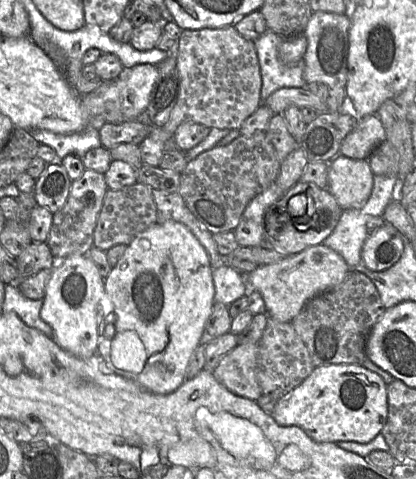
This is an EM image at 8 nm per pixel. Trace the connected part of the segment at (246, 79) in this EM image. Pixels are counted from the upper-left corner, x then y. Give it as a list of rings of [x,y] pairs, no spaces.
[[[233,26],[220,28],[184,29],[177,41],[177,69],[180,76],[178,100],[169,120],[155,128],[139,145],[143,164],[157,167],[165,153],[165,143],[173,140],[179,125],[185,122],[202,124],[208,128],[237,129],[262,104],[262,78],[254,43],[241,36]]]

